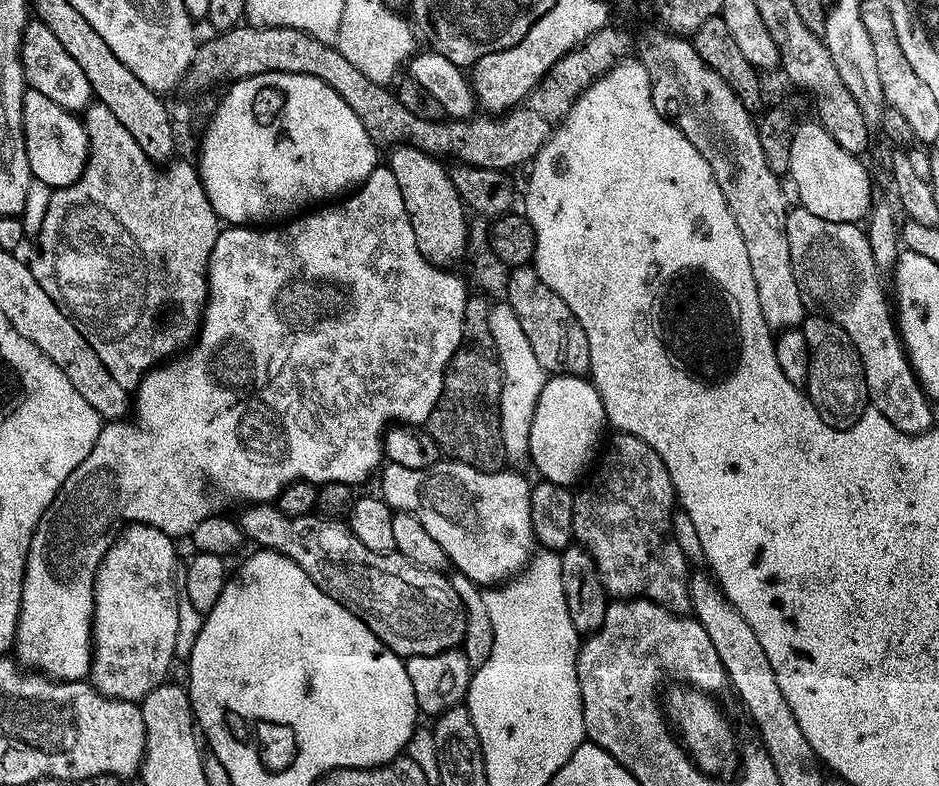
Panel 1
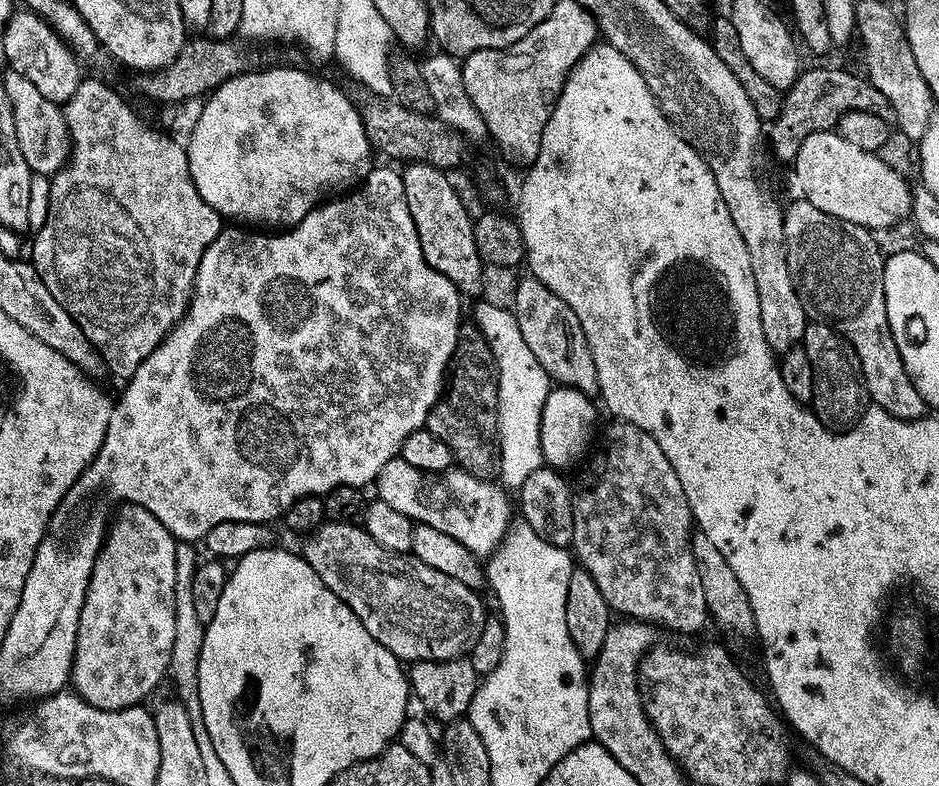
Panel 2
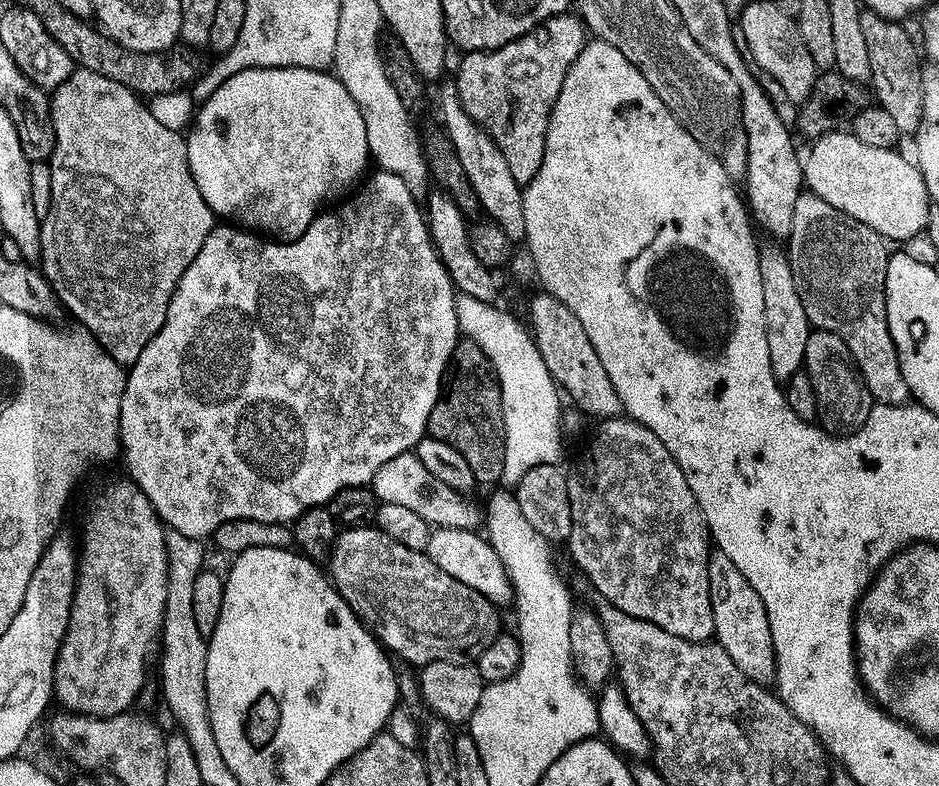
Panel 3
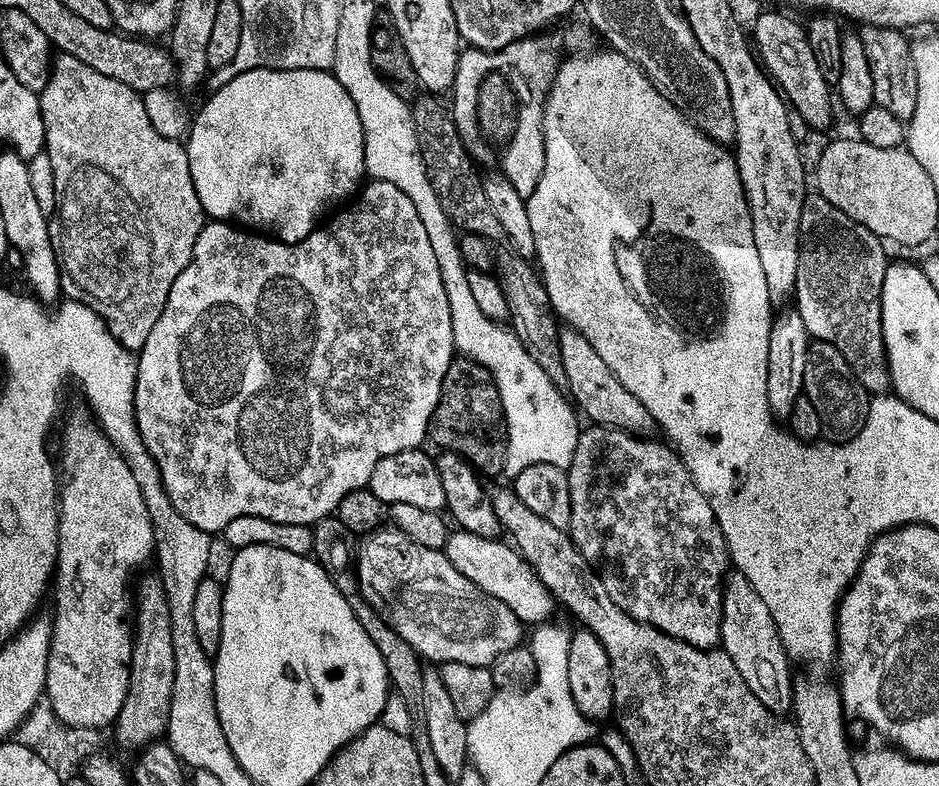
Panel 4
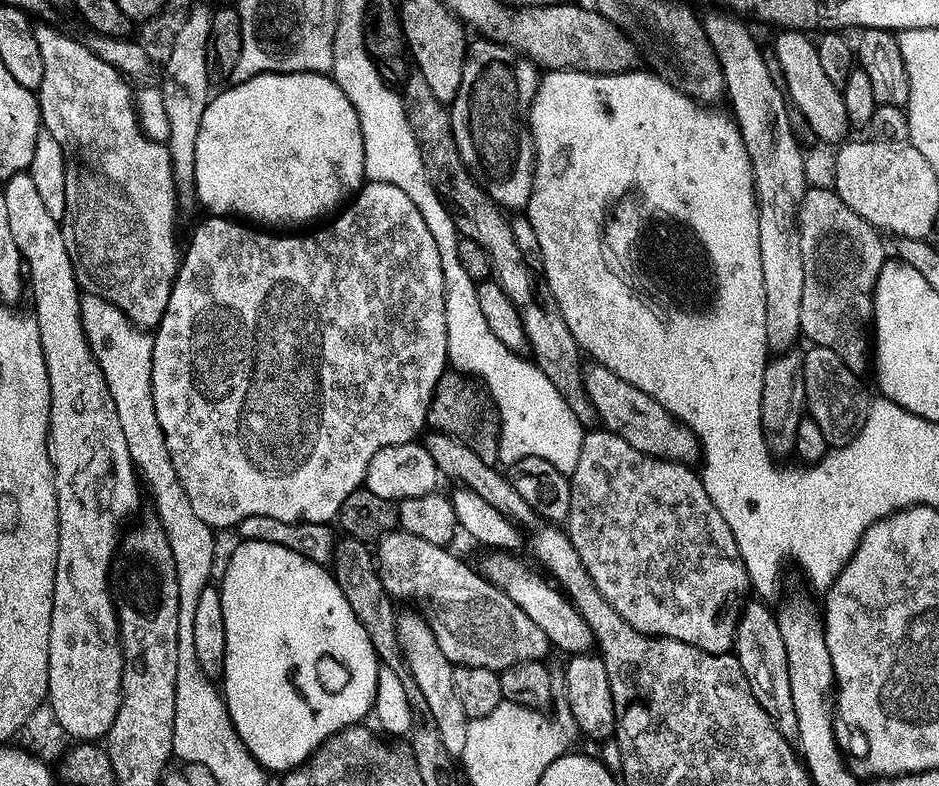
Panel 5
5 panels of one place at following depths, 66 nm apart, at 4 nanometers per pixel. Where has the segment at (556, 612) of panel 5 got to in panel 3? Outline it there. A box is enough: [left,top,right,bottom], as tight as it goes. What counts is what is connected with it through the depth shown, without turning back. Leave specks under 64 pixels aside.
[426,527,513,606]

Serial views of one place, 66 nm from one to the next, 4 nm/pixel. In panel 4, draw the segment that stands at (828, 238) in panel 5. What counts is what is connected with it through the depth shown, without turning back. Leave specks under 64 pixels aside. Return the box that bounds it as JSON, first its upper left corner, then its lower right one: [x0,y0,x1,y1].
[794,194,892,394]

